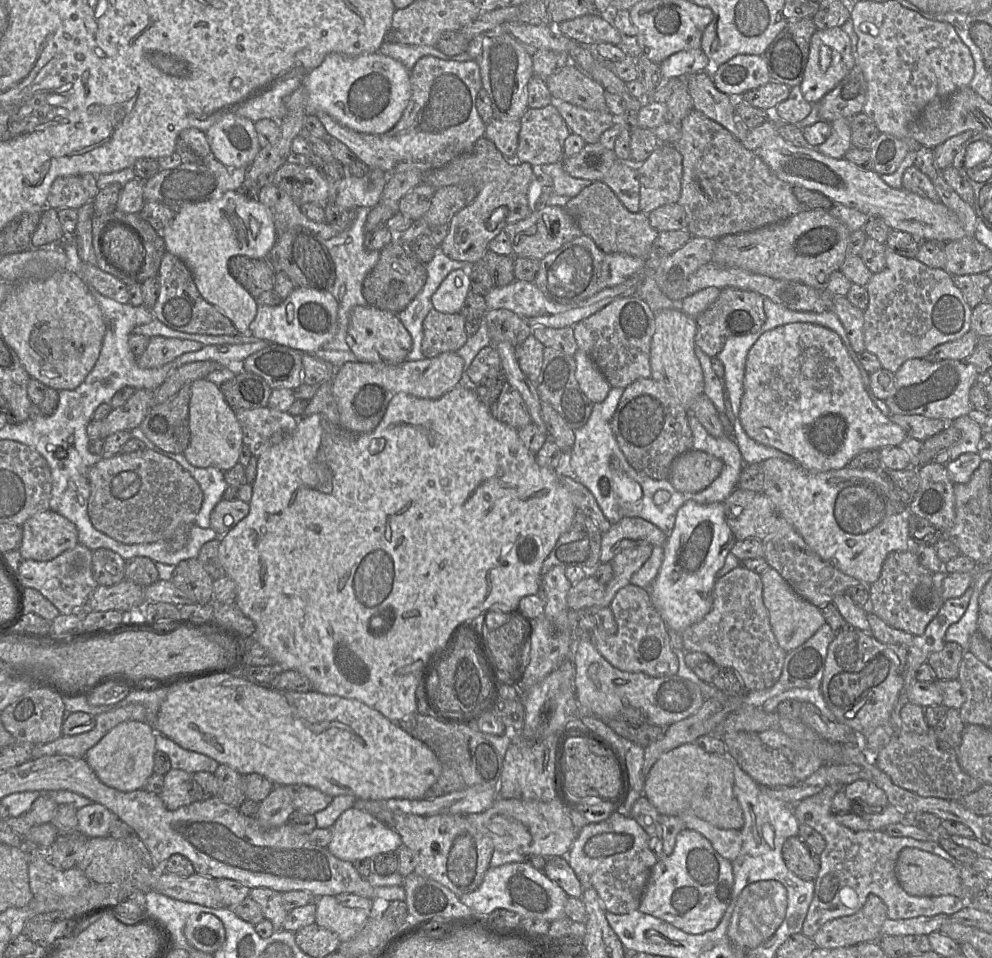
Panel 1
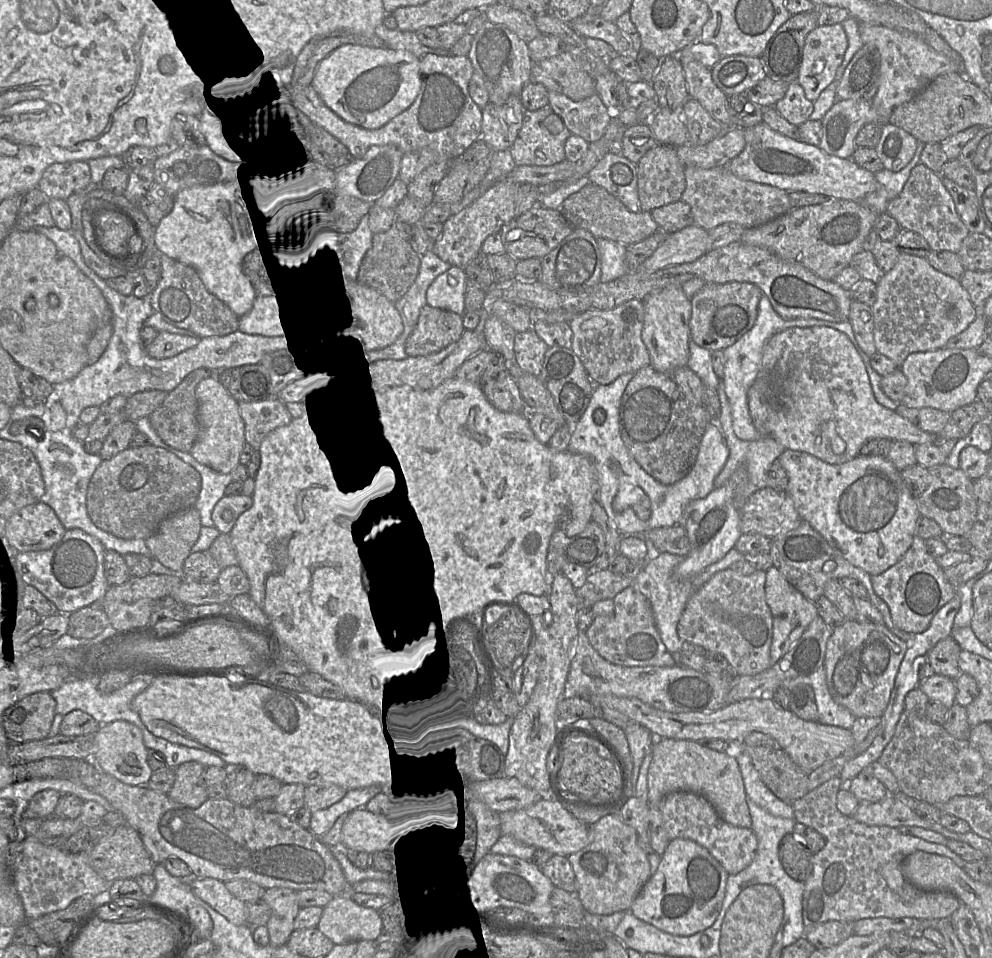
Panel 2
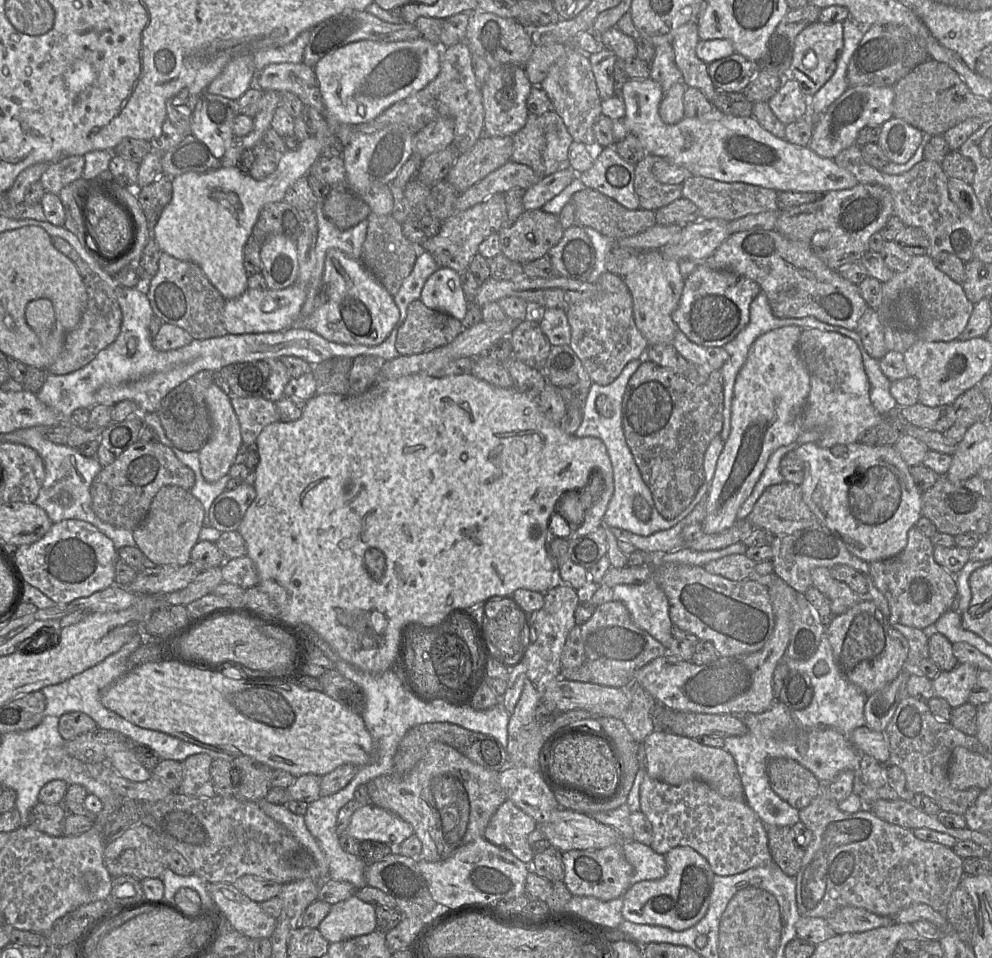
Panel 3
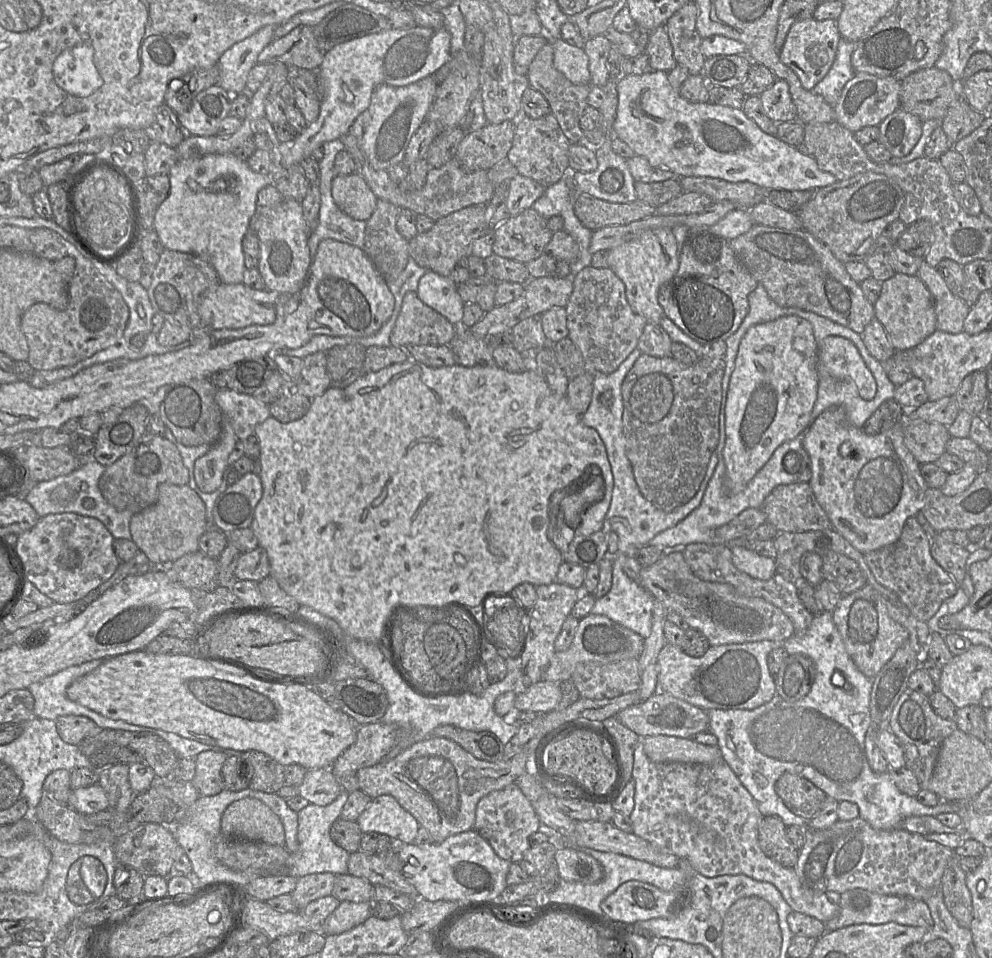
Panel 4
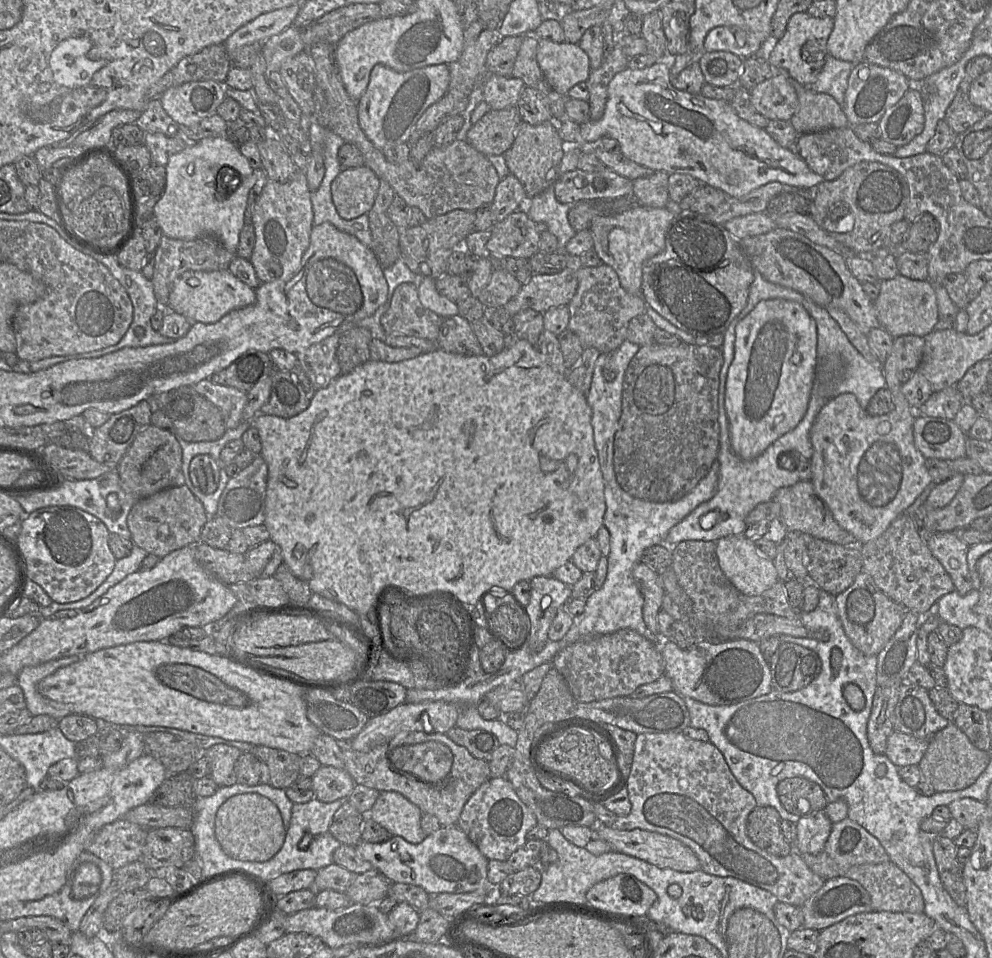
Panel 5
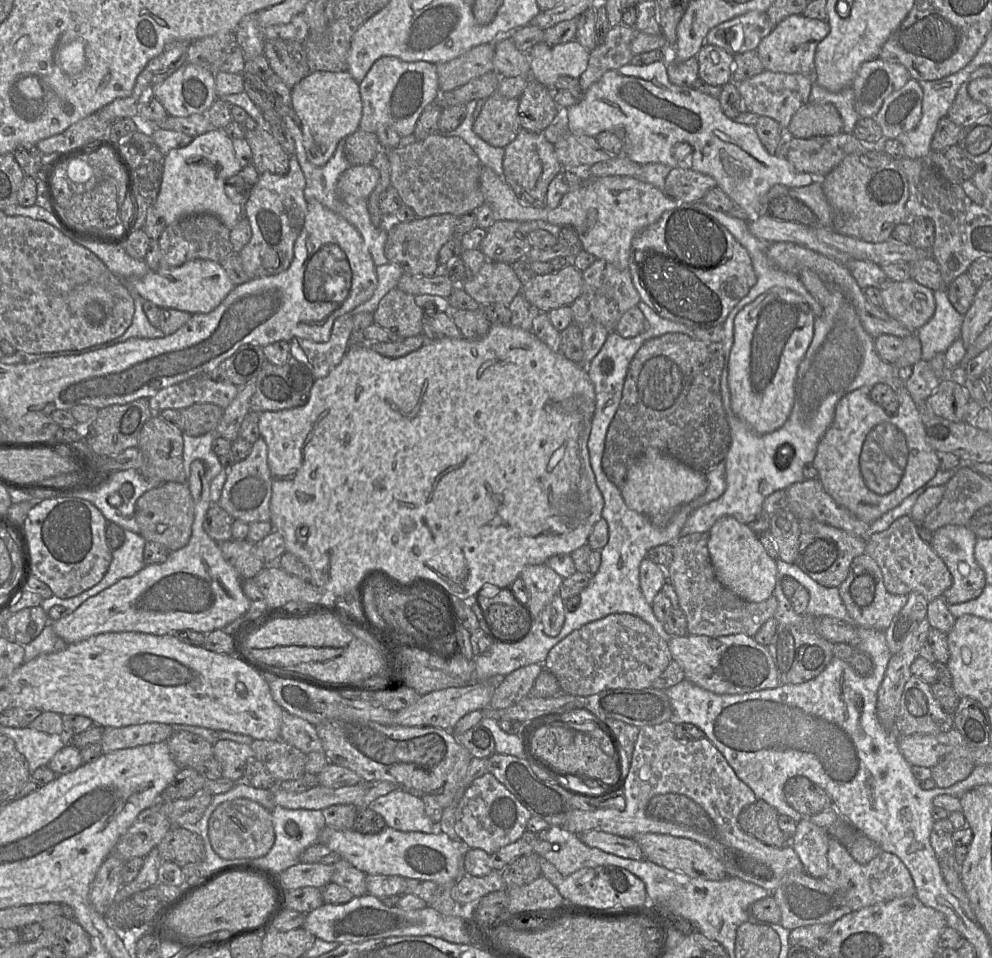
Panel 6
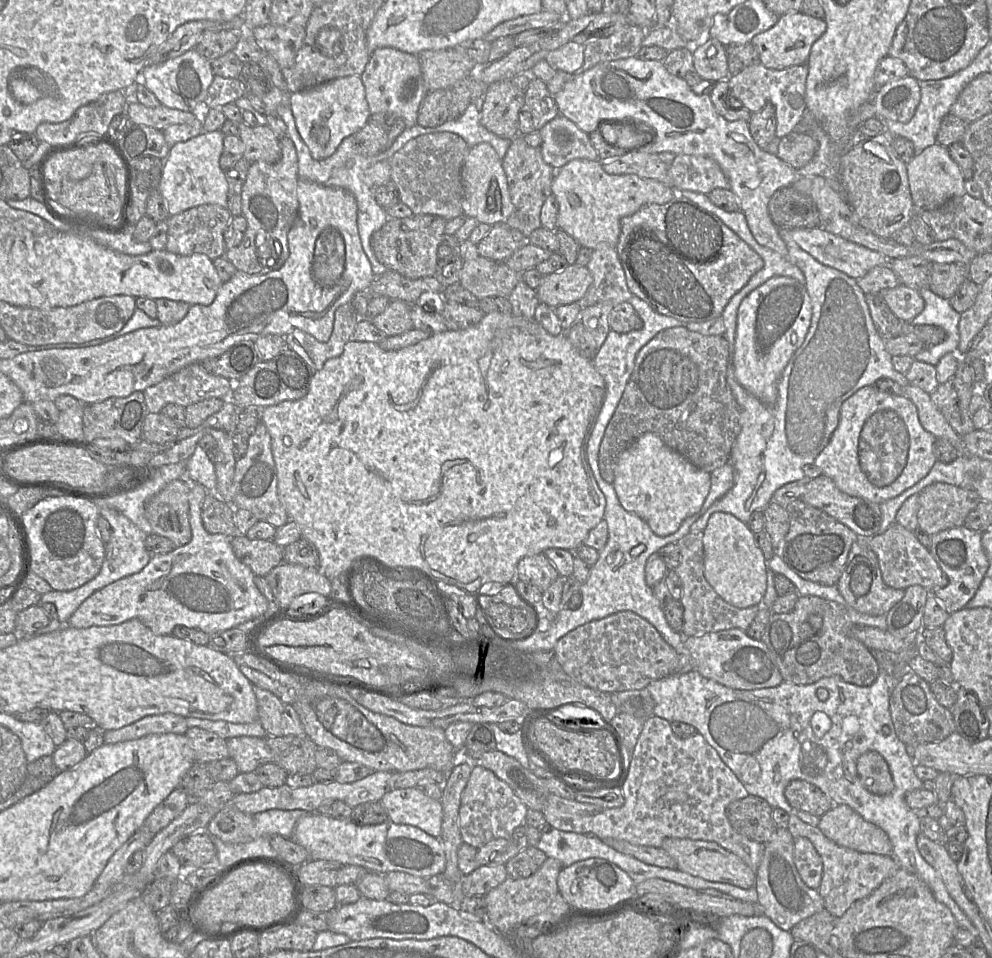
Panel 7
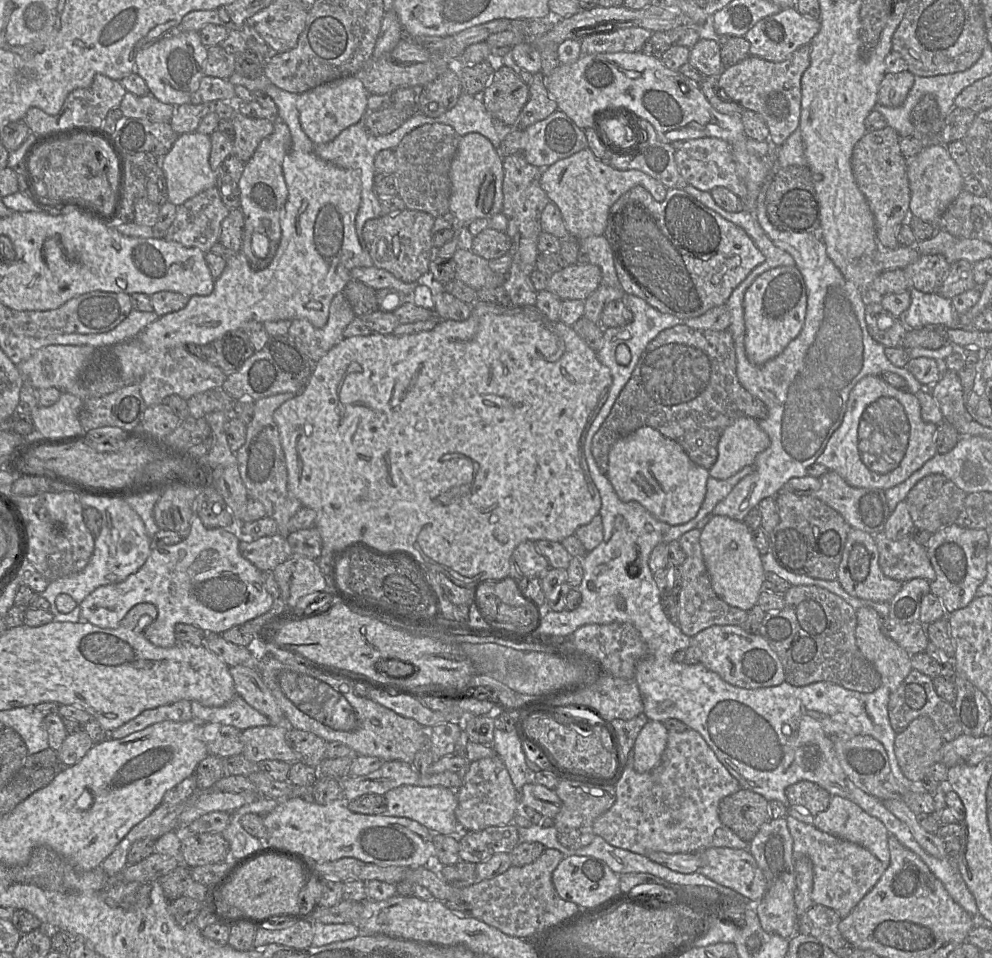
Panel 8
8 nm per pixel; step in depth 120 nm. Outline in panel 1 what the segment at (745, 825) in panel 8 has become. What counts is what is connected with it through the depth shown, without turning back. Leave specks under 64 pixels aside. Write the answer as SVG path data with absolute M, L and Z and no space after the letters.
M799 836L785 840L782 856L787 868L798 878L815 881L820 870L820 857Z

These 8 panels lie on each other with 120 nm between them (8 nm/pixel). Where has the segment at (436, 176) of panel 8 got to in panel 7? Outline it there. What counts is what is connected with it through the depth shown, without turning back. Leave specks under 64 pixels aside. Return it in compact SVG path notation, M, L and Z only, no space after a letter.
M450 131L422 134L405 143L389 159L390 180L399 191L400 201L406 204L415 215L438 215L445 220L462 215L461 171L469 148L462 137Z

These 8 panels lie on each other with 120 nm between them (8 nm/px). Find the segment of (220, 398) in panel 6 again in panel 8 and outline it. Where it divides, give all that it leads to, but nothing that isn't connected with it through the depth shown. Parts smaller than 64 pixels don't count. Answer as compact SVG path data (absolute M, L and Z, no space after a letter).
M184 346L169 350L139 381L139 389L146 407L160 404L170 395L178 395L185 400L214 388L222 388L227 375L217 366L210 364L188 352Z

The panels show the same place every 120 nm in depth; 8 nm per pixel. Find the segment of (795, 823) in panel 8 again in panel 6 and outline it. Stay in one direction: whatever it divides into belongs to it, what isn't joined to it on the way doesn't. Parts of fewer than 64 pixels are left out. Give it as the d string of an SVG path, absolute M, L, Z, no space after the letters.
M830 836L827 853L828 868L824 880L844 897L851 911L916 894L913 879L902 861L889 852L882 851L866 864L860 864L847 849Z

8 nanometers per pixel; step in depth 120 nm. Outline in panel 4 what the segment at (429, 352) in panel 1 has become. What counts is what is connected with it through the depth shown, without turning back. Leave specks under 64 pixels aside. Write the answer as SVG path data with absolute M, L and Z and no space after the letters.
M407 292L390 335L394 347L411 345L448 345L458 326L424 304L416 292Z

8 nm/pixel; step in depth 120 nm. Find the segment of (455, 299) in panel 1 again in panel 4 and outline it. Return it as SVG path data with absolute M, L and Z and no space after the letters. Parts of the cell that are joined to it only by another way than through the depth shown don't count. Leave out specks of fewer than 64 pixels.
M427 271L419 280L416 294L427 306L455 326L461 324L464 303L450 277Z

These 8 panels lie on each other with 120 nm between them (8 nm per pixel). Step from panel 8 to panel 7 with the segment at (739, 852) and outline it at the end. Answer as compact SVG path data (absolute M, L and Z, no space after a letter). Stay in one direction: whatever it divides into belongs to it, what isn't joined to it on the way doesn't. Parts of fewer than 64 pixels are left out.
M667 838L663 841L661 848L676 861L677 870L710 882L730 884L742 889L750 889L755 886L756 871L752 870L737 855L714 842Z

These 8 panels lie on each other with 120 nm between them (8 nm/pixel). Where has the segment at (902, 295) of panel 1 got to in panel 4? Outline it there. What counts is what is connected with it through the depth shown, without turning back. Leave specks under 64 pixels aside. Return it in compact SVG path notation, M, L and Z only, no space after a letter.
M923 261L918 272L919 277L929 290L936 313L937 330L957 334L963 331L965 318L970 307L948 288L937 268Z

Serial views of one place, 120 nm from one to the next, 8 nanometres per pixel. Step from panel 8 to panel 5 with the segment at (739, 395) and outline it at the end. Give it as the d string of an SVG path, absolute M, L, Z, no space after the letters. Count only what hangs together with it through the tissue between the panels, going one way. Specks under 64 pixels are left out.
M682 342L678 346L653 343L639 348L625 372L621 416L614 435L613 468L621 488L632 497L652 502L677 501L703 479L718 457L720 348Z

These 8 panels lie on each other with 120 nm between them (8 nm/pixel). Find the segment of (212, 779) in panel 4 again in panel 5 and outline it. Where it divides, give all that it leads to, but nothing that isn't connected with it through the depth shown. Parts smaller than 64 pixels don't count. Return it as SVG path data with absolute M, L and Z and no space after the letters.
M217 744L203 753L208 759L209 777L218 787L231 786L237 782L234 766L242 754L239 749L225 744Z

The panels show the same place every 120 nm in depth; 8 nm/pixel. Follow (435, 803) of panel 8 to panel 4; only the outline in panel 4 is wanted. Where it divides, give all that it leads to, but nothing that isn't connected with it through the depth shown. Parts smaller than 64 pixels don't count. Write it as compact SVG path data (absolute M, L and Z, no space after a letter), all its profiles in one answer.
M390 795L373 798L356 820L361 832L379 833L405 844L413 844L419 824Z

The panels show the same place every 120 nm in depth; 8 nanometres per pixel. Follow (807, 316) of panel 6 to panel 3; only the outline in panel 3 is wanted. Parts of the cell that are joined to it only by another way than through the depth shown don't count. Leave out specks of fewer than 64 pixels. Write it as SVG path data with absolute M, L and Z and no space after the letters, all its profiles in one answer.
M791 325L761 335L751 345L746 362L737 374L731 406L731 430L717 461L708 493L706 515L701 522L702 530L706 534L720 533L736 522L740 506L751 494L770 456L778 448L797 441L802 412L810 392L810 376L798 354L802 331L802 328Z

